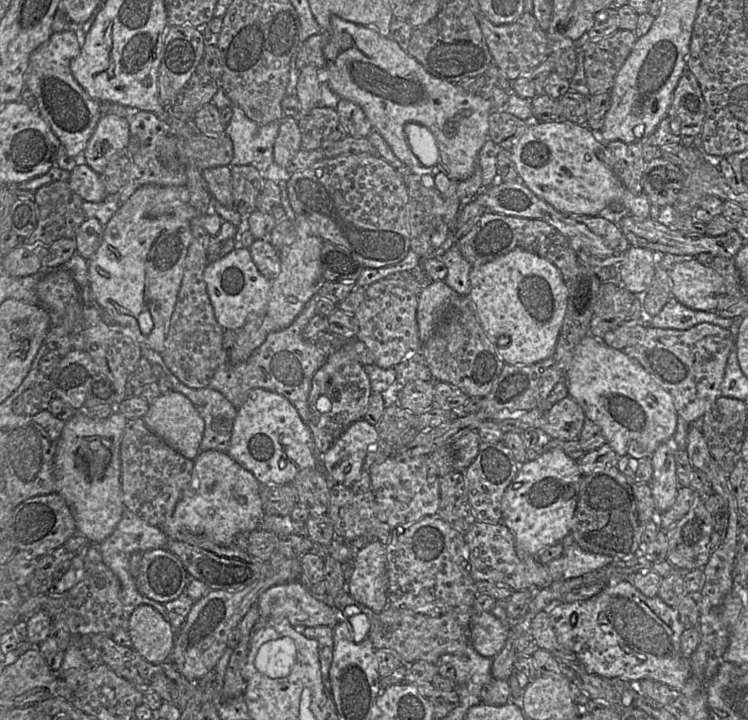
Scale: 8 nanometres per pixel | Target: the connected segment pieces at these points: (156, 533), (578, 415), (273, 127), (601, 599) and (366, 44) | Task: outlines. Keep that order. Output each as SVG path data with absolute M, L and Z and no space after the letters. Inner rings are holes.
M125 508L122 518L114 532L104 541L99 543L104 562L119 578L122 586L120 599L123 604L123 621L126 626L133 611L141 605L154 607L167 620L168 611L164 604L154 601L142 595L136 586L135 578L130 571L130 557L135 552L144 553L154 549L166 549L169 538L161 527L152 526L141 519L138 515Z
M566 396L544 413L544 434L564 441L578 440L586 419L582 407Z
M219 90L212 99L212 104L219 109L230 107L233 115L228 123L225 134L233 143L233 159L230 166L252 165L261 175L268 179L268 169L281 169L274 163L273 148L279 132L280 121L273 121L266 125L259 125L250 120L244 111L235 105L225 94Z
M628 581L608 582L597 595L584 601L562 603L548 616L559 644L573 651L592 673L628 682L653 679L676 691L682 691L691 675L690 659L681 652L681 635L686 626L677 607L668 605L658 595L646 597Z
M336 15L330 18L330 31L323 49L326 66L321 71L321 78L340 97L358 104L377 130L391 147L396 157L406 164L412 173L433 174L433 170L424 165L412 152L405 127L409 123L426 126L434 135L439 156L439 171L458 182L469 178L475 169L478 154L489 138L489 116L491 103L478 94L465 92L458 84L441 80L428 73L423 66L401 49L397 42L389 37L381 36L375 28L357 25L345 21Z

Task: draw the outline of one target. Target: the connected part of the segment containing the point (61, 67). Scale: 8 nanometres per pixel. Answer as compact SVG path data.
M73 31L52 33L46 42L32 52L25 73L25 87L34 95L41 117L59 139L67 155L76 158L77 162L102 116L100 102L89 97L70 70L70 62L79 55L80 50Z

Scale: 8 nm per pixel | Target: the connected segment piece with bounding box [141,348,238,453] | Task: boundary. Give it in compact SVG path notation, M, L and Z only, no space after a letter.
M142 348L141 356L151 363L159 364L164 375L170 379L174 391L189 398L203 418L205 429L199 446L200 453L207 450L227 452L238 409L217 390L209 387L193 389L183 384L168 368L161 353L150 348Z

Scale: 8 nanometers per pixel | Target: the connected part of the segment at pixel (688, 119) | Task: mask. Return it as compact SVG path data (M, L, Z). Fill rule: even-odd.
M685 69L673 92L667 116L678 121L680 135L696 137L701 134L706 113L706 102L694 74Z

